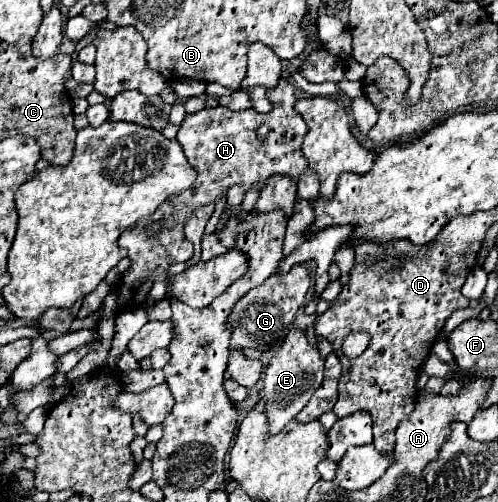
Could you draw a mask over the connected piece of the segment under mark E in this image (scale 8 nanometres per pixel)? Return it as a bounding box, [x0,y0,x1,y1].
[259,330,323,434]

